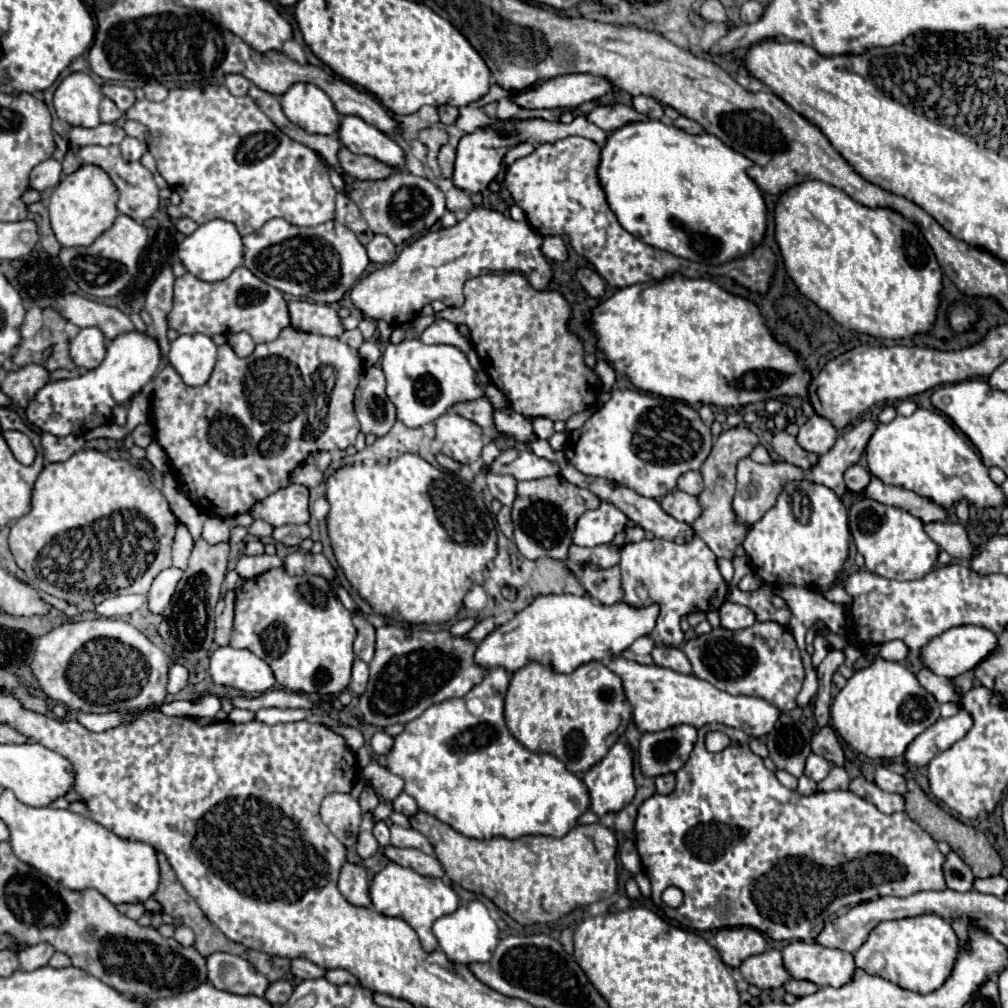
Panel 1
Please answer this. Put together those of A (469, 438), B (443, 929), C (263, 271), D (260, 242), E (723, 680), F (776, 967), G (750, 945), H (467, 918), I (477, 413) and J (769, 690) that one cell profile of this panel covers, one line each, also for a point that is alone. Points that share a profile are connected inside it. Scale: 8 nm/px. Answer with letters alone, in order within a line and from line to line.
A
B H
C D
E J
F
G
I

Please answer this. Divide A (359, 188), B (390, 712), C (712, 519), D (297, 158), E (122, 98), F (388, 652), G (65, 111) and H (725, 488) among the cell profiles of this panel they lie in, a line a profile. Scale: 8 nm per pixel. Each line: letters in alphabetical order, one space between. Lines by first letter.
A
B F
C H
D
E
G

